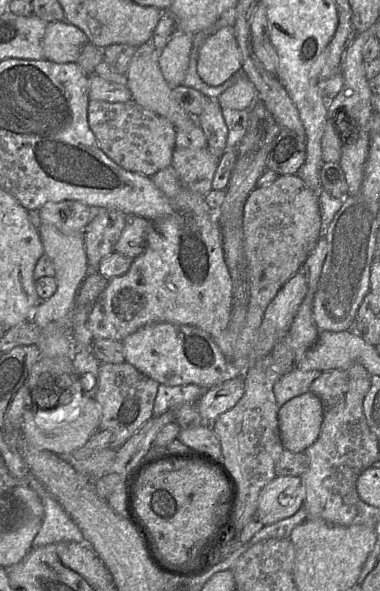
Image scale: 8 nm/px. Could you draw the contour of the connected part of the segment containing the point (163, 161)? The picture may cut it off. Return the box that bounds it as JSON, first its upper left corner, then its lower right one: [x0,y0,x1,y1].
[88,100,176,177]

